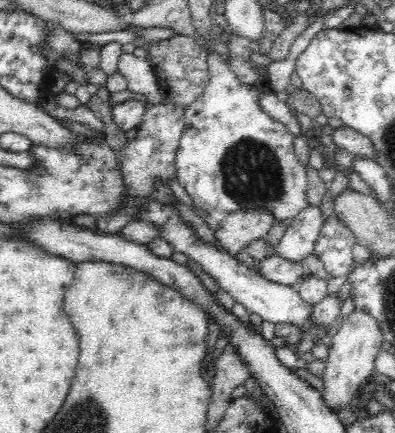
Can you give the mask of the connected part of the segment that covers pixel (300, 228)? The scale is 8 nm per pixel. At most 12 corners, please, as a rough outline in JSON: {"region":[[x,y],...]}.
{"region":[[309,204],[296,215],[276,254],[296,263],[314,250],[323,222]]}

